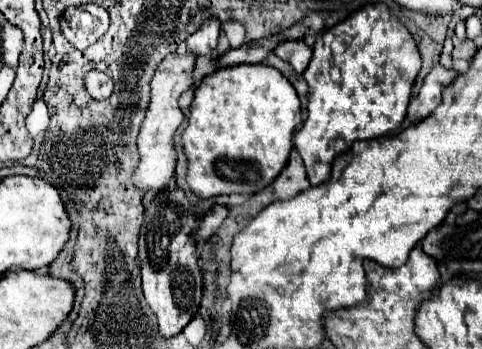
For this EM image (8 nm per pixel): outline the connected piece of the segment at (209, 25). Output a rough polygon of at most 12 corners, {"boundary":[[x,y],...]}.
{"boundary":[[216,17],[192,37],[186,49],[196,55],[212,53],[218,45],[220,21]]}

